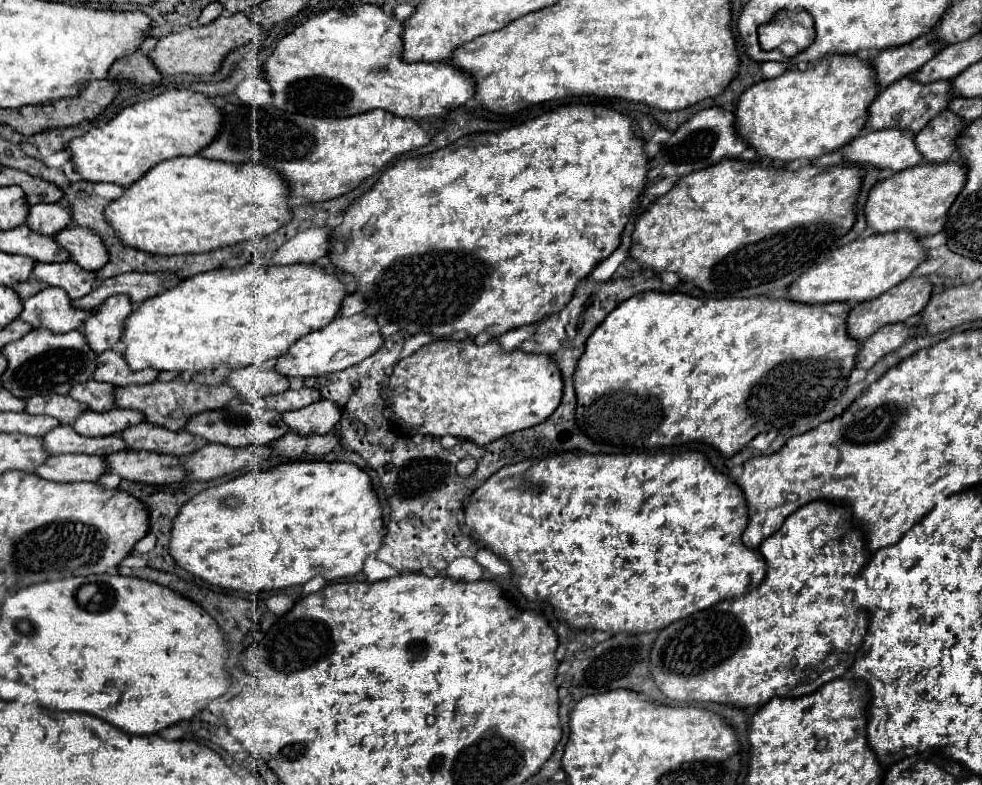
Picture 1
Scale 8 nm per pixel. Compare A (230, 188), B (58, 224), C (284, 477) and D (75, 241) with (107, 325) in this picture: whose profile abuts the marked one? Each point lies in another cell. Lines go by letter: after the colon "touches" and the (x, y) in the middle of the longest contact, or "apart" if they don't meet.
A: apart
B: apart
C: apart
D: apart

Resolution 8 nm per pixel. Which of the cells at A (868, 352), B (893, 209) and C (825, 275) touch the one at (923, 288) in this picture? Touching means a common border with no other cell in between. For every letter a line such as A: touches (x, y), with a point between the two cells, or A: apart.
A: touches (880, 328)
B: apart
C: touches (882, 292)

